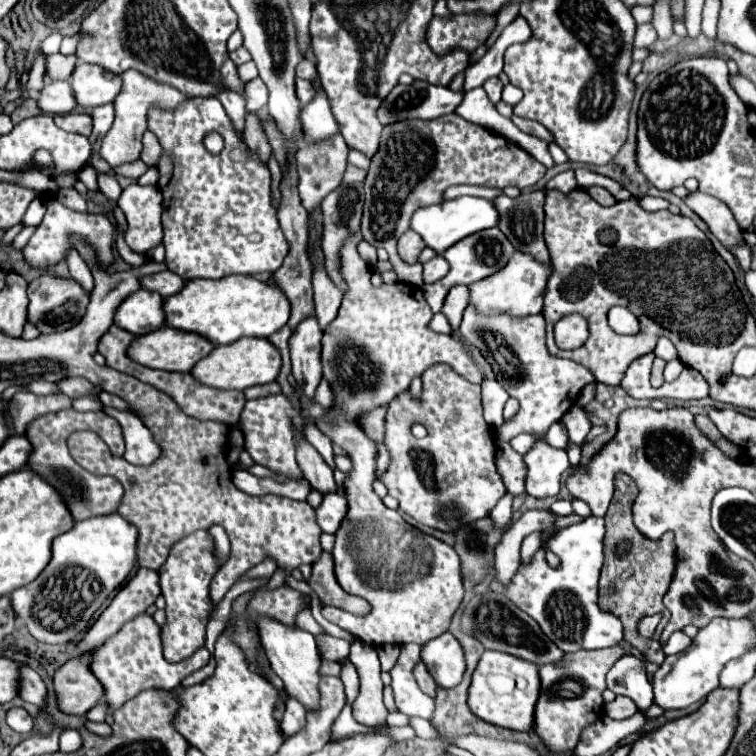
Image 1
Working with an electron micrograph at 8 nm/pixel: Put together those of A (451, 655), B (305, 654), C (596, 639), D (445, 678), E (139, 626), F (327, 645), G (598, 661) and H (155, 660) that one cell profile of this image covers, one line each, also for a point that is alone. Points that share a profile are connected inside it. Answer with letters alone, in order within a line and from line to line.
A D
B
C
E H
F
G

